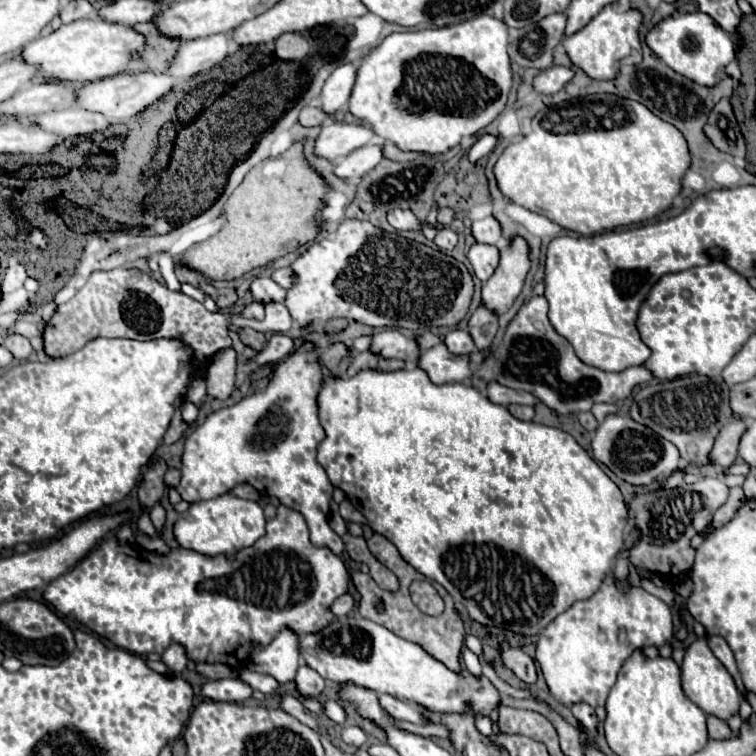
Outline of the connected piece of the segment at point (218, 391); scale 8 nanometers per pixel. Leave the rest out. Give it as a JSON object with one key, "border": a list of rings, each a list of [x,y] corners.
{"border":[[[233,347],[217,351],[213,363],[207,369],[207,389],[215,399],[227,399],[235,389],[237,353]]]}

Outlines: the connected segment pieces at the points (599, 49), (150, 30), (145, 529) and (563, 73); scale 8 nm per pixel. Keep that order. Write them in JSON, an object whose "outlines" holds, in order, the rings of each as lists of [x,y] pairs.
{"outlines":[[[[609,3],[575,35],[567,35],[563,45],[571,61],[581,67],[593,79],[615,79],[619,73],[619,65],[623,59],[633,57],[635,61],[641,57],[641,41],[639,41],[639,27],[643,23],[643,15],[639,9],[627,9],[619,13],[617,3]]],[[[139,23],[135,25],[137,31],[141,31],[147,37],[147,47],[141,55],[141,59],[149,65],[149,69],[163,71],[167,69],[167,63],[175,59],[175,51],[179,51],[179,45],[183,43],[181,39],[163,39],[159,31],[155,31],[155,23]]],[[[143,513],[137,519],[137,531],[143,533],[143,535],[147,535],[147,537],[157,537],[157,531],[155,531],[155,527],[153,527],[153,523],[151,523],[151,519],[149,519],[147,513]]],[[[549,67],[545,71],[541,71],[535,81],[533,81],[533,87],[539,91],[539,93],[545,93],[545,95],[551,95],[551,93],[557,93],[561,91],[571,79],[575,77],[573,69],[569,67]]]]}

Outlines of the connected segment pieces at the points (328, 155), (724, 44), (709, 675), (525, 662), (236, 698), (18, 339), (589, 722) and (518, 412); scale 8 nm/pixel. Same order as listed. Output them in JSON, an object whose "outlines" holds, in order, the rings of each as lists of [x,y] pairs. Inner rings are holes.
{"outlines":[[[[331,121],[323,125],[315,143],[315,151],[329,161],[337,161],[339,157],[349,155],[353,149],[369,143],[373,137],[375,133],[361,123]]],[[[699,10],[692,13],[676,11],[675,17],[667,17],[659,25],[655,25],[645,41],[653,49],[653,53],[659,55],[659,59],[663,59],[673,71],[705,87],[715,87],[725,77],[723,69],[731,61],[735,61],[735,43],[729,33]],[[707,37],[711,39],[707,41]]],[[[699,637],[697,641],[693,641],[683,657],[681,663],[681,681],[683,681],[683,691],[685,695],[697,703],[705,713],[711,713],[719,719],[729,719],[733,713],[739,711],[739,691],[735,687],[733,677],[727,673],[727,669],[723,667],[723,663],[713,655],[713,651],[707,645],[705,637]]],[[[505,649],[501,653],[501,659],[505,663],[505,667],[513,669],[513,673],[525,681],[525,683],[535,683],[537,681],[537,667],[535,667],[535,661],[521,649]]],[[[239,677],[209,681],[203,685],[201,693],[213,701],[227,701],[227,703],[239,703],[239,705],[253,699],[251,685],[247,685]]],[[[17,333],[7,335],[3,345],[5,345],[5,347],[13,353],[13,357],[15,357],[15,359],[19,359],[19,361],[25,361],[25,359],[33,353],[33,347],[31,347],[29,339],[27,339],[27,337],[23,337],[23,335],[17,335]]],[[[575,703],[575,705],[571,705],[571,711],[589,733],[597,733],[597,717],[595,717],[595,709],[591,705]]],[[[509,405],[507,409],[511,411],[511,415],[515,415],[521,421],[533,421],[533,417],[535,417],[535,409],[527,407],[527,405]]]]}

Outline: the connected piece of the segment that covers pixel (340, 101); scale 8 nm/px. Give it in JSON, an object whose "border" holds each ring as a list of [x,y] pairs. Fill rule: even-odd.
{"border":[[[343,63],[339,65],[331,77],[327,79],[323,91],[321,91],[321,109],[329,115],[335,115],[341,111],[349,97],[351,97],[351,87],[355,85],[355,63]]]}

